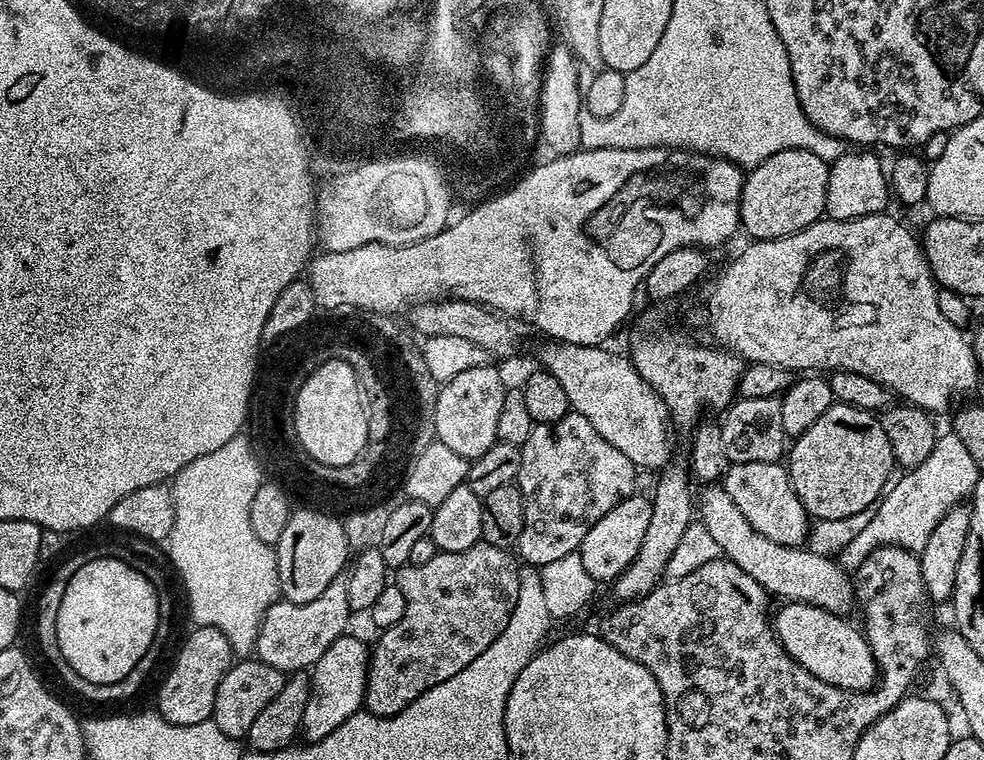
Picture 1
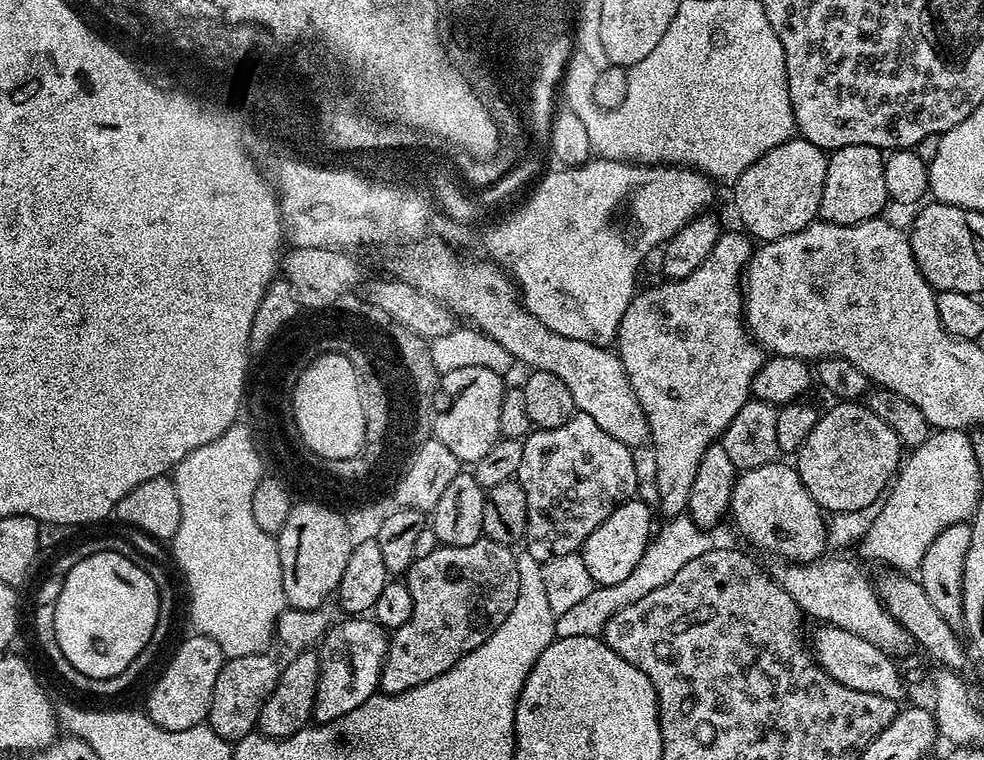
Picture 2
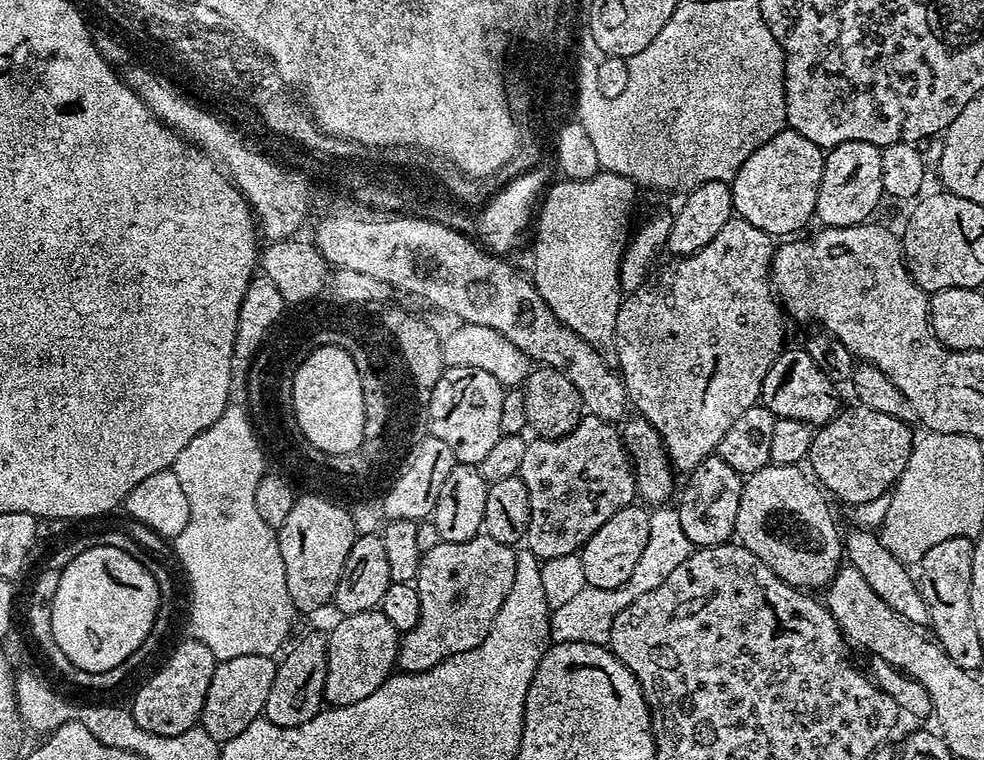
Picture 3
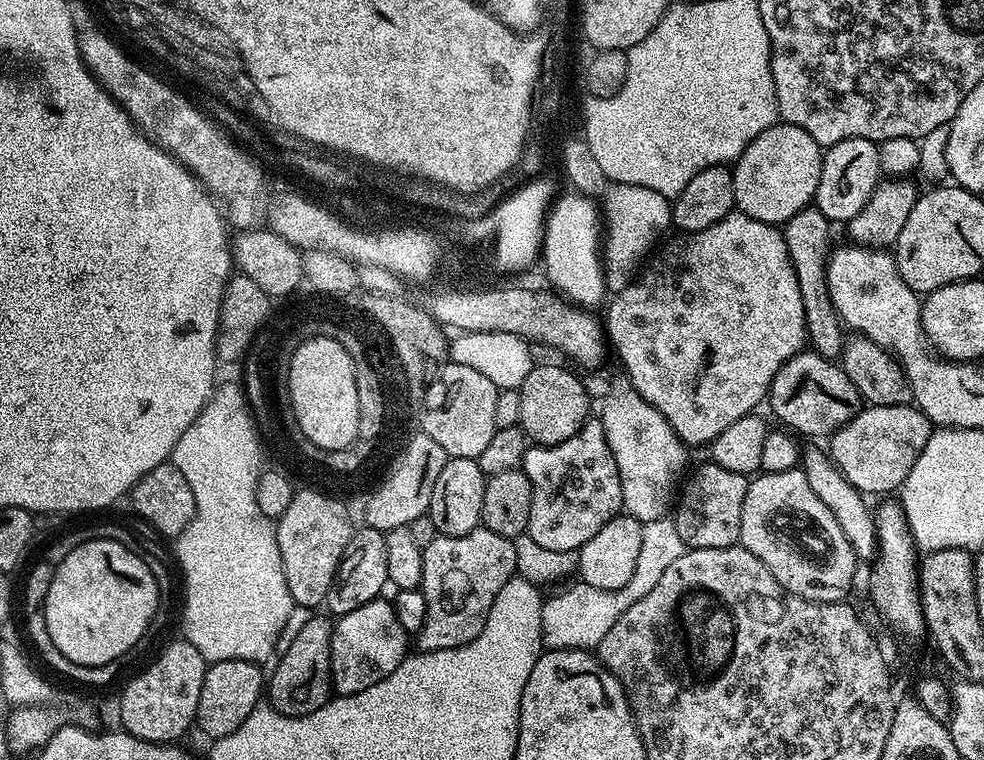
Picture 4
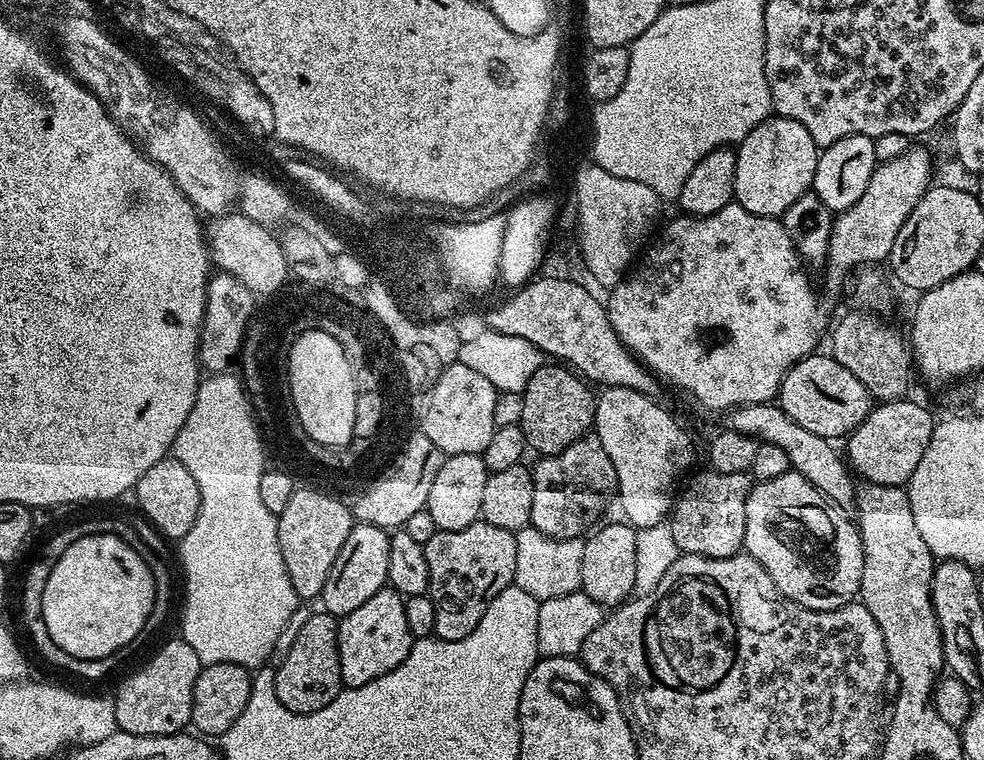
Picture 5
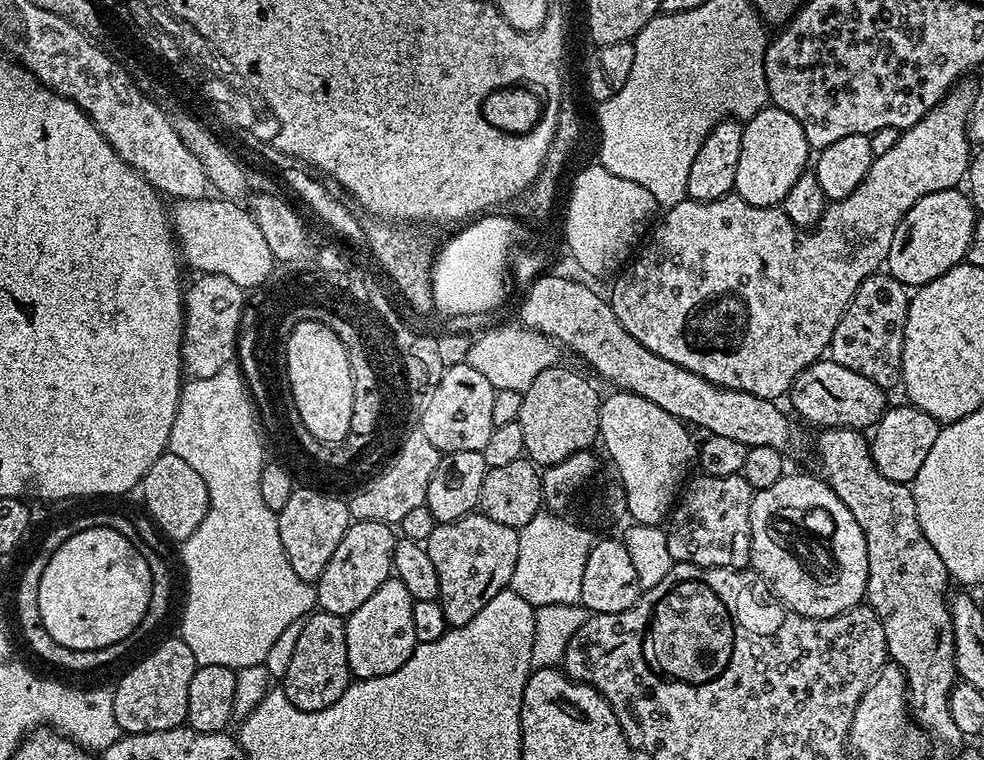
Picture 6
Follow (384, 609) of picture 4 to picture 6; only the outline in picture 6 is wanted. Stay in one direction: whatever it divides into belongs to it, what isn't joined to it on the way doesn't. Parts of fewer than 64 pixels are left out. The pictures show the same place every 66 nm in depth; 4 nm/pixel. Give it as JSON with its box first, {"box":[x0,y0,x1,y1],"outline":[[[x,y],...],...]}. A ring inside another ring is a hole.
{"box":[344,578,416,680],"outline":[[[389,578],[351,612],[344,621],[346,626],[346,658],[356,680],[378,678],[382,674],[394,674],[406,658],[416,649],[414,634],[414,601],[410,590],[402,582]]]}

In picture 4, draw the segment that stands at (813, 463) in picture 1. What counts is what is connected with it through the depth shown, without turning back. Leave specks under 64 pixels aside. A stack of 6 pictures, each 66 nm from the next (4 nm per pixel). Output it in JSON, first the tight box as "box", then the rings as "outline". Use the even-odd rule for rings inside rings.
{"box":[826,404,933,494],"outline":[[[874,404],[861,407],[853,420],[832,433],[827,441],[826,451],[836,463],[836,469],[846,478],[846,482],[850,482],[860,493],[892,494],[904,487],[914,462],[918,462],[918,454],[922,454],[933,431],[933,424],[912,404]]]}

